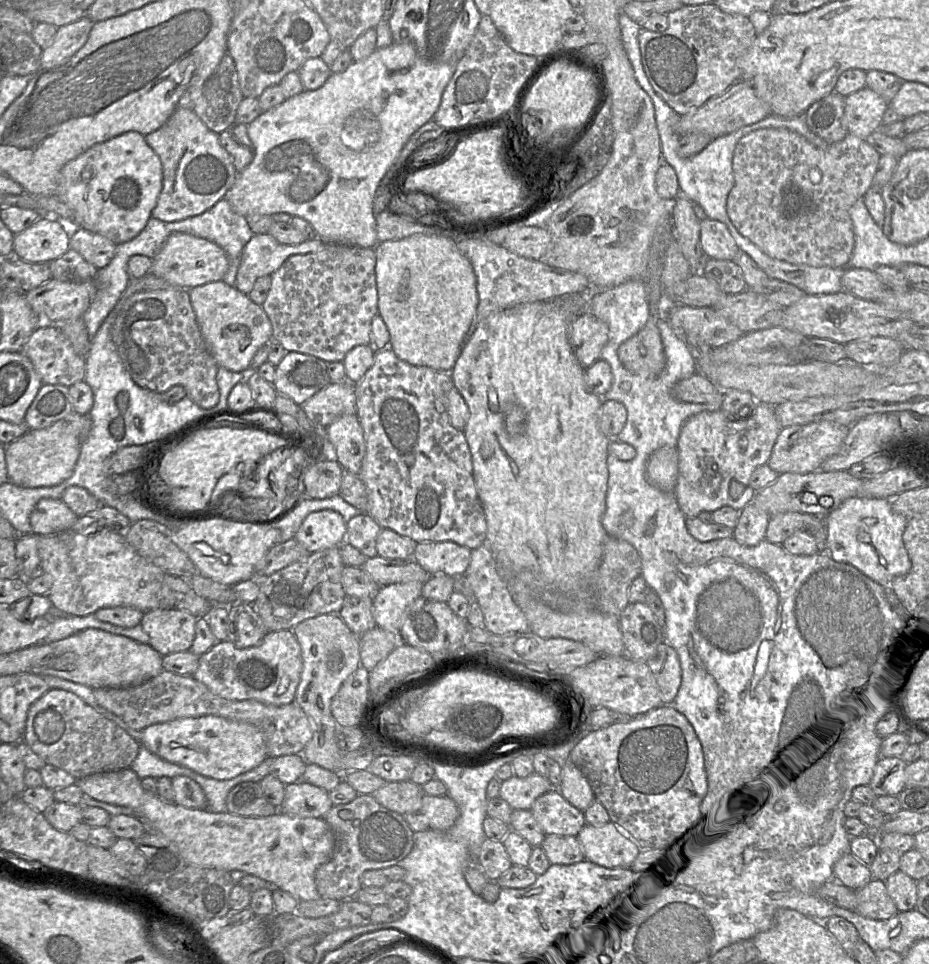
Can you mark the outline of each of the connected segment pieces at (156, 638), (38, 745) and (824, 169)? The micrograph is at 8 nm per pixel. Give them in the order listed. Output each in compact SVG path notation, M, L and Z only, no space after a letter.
M156 609L144 612L140 624L149 636L149 645L166 656L190 650L197 619L182 610Z
M51 688L29 707L22 740L46 764L63 769L76 779L128 768L139 751L139 744L129 734L96 712L80 697L65 690Z
M762 128L752 131L740 138L734 149L732 162L734 186L727 197L726 207L728 216L742 236L748 238L764 253L773 258L792 264L806 264L814 267L826 266L831 268L846 268L849 264L855 243L850 209L853 204L858 199L863 198L868 189L872 187L879 159L880 154L873 147L865 140L850 133L847 133L846 136L838 142L828 143L826 148L819 148L810 143L802 135L786 128Z

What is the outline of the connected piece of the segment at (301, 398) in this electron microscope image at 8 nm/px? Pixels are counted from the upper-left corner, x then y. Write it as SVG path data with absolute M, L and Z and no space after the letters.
M289 352L275 367L272 385L277 393L302 405L330 384L326 366L327 363L316 357Z

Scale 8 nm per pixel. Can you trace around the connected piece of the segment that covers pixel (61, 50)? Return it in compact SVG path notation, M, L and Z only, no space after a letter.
M89 17L60 26L51 45L44 48L40 69L51 69L65 64L87 42L95 22Z

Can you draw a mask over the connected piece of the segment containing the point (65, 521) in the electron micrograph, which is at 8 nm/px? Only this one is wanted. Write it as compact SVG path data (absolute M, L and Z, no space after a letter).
M43 498L30 514L32 533L50 536L74 525L79 517L61 500Z

